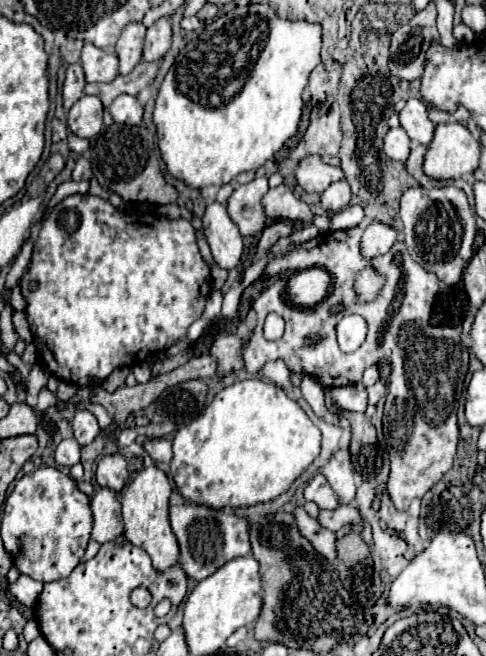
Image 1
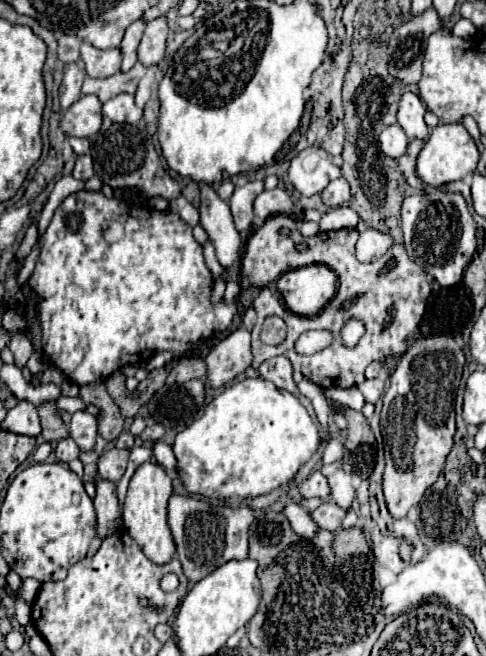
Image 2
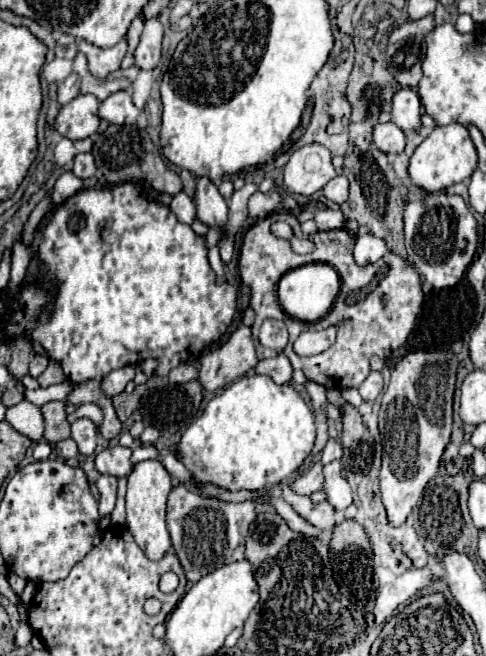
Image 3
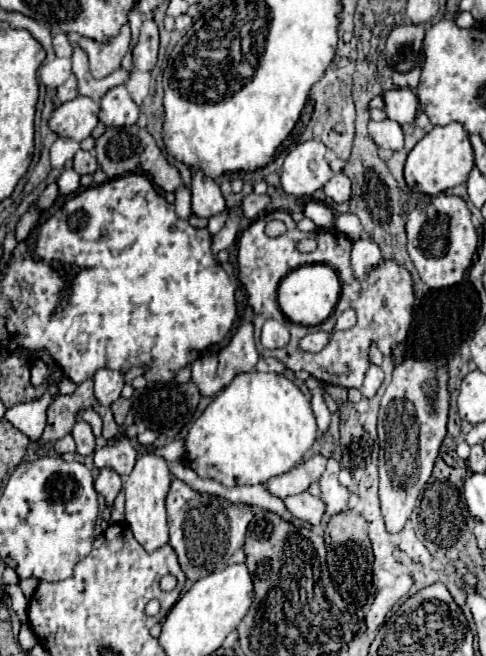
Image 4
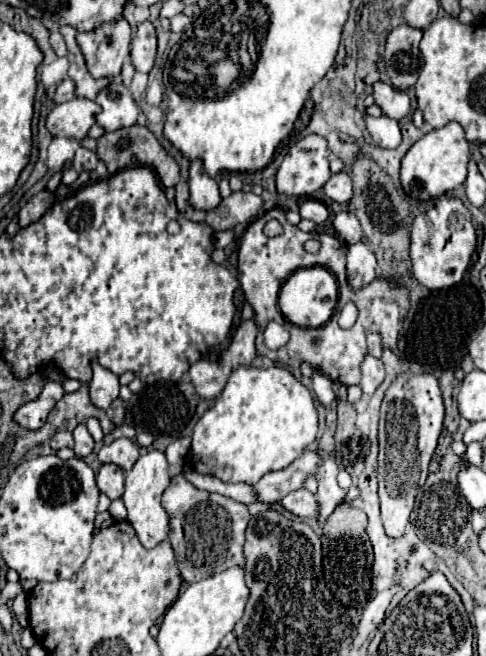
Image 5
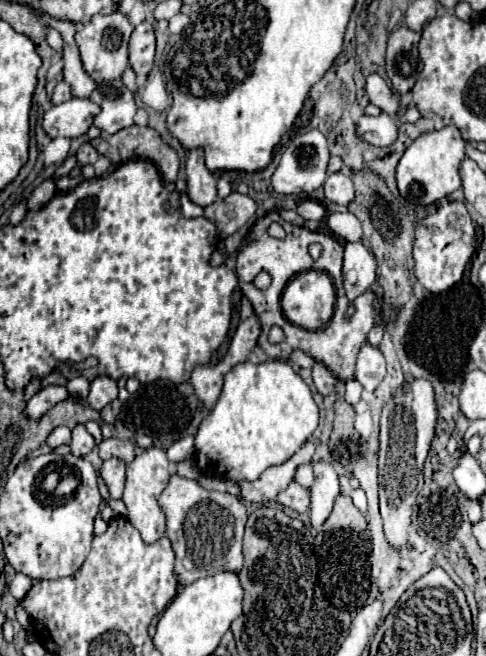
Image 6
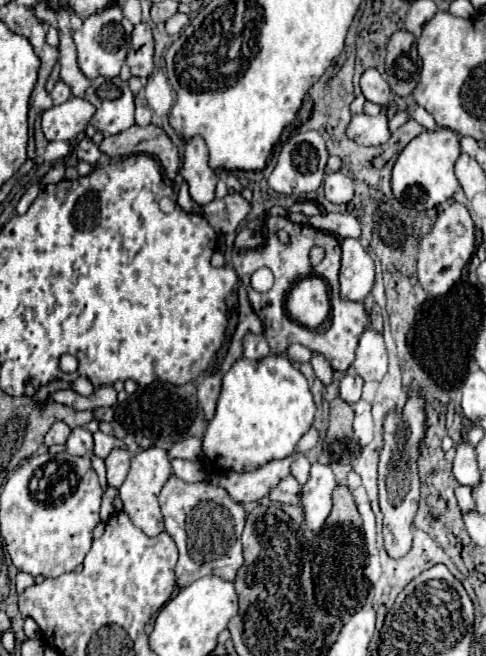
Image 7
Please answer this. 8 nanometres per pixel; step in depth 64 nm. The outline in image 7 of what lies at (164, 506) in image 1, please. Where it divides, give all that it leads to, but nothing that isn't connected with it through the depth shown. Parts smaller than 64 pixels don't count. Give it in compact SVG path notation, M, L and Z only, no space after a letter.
M152 446L148 450L138 452L132 458L130 472L118 490L120 500L124 504L124 512L130 516L134 526L138 526L146 536L158 536L164 530L164 520L162 520L162 512L158 506L156 494L160 494L160 490L162 490L162 486L170 474L172 474L172 466L170 466L170 458L168 458L166 450Z

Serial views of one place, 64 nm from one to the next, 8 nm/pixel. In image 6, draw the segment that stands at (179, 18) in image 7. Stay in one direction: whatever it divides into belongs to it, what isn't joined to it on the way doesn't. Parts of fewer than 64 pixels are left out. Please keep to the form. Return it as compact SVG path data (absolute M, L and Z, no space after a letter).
M176 14L176 16L172 16L170 18L170 22L168 22L170 26L168 26L168 30L172 32L172 34L180 34L188 24L190 24L190 18L188 16L184 16L184 14Z

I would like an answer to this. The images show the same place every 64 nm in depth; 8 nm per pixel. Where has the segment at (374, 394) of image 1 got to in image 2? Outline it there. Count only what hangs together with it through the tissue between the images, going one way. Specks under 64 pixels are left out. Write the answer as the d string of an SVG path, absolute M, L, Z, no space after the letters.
M380 378L364 380L364 382L358 386L358 390L362 392L362 396L364 396L366 402L372 402L372 404L374 404L374 402L382 396L382 392L384 392L384 382L382 382Z

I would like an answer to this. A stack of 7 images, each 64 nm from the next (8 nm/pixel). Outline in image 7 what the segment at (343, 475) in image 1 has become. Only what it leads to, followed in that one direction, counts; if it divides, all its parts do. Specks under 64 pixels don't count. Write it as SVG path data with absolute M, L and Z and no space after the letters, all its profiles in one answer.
M312 464L310 468L310 478L306 480L306 484L302 486L300 492L300 508L304 510L304 522L312 532L318 532L324 524L324 520L328 518L330 510L332 510L332 490L336 488L336 478L334 472L328 464Z

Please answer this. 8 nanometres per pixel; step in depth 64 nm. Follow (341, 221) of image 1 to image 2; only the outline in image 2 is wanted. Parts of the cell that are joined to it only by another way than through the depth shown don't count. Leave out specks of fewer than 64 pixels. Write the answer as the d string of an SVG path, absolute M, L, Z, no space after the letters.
M338 206L338 208L328 208L322 214L322 220L318 222L322 232L328 230L340 230L340 228L356 228L358 226L358 214L348 208L348 206Z

